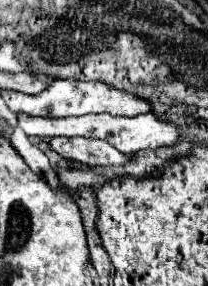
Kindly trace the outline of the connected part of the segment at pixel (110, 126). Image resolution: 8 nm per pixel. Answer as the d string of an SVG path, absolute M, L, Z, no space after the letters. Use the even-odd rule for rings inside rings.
M19 114L17 124L27 136L37 136L37 138L85 136L85 138L107 140L121 154L135 154L137 150L143 150L143 148L157 150L159 146L175 144L179 138L175 124L163 122L163 120L155 118L153 114L139 114L133 118L117 118L111 114L85 114L85 116L77 116L77 118L35 118L35 116L27 116L27 114Z

